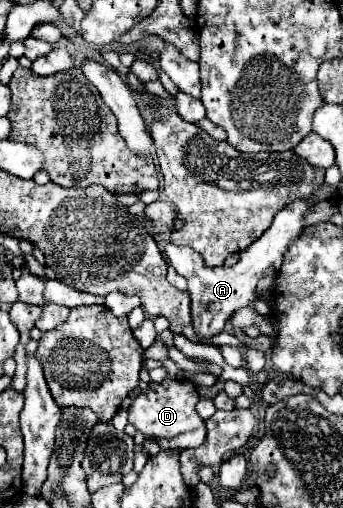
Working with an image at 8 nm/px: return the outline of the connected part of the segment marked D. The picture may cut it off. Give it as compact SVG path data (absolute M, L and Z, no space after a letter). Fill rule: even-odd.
M165 377L161 383L149 381L147 391L143 391L127 411L129 423L135 425L145 439L155 439L162 450L197 448L205 441L205 423L195 411L197 401L197 387L187 379Z

